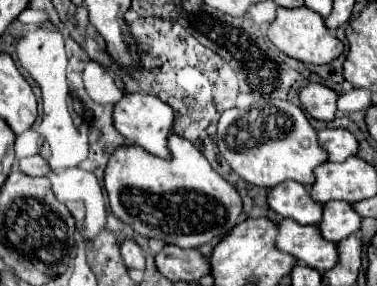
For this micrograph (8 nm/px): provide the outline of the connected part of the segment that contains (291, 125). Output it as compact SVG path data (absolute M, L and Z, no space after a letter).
M262 99L246 109L224 111L218 121L218 151L242 179L266 189L288 179L310 187L314 167L328 161L326 149L318 143L318 131L310 125L304 109L282 99Z

